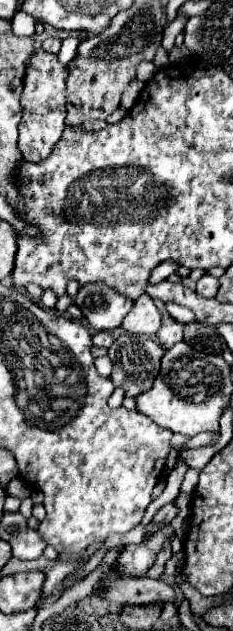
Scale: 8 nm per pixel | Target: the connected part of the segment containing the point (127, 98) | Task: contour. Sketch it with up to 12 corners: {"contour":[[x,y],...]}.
{"contour":[[139,80],[123,90],[121,106],[125,110],[135,104],[143,82]]}

